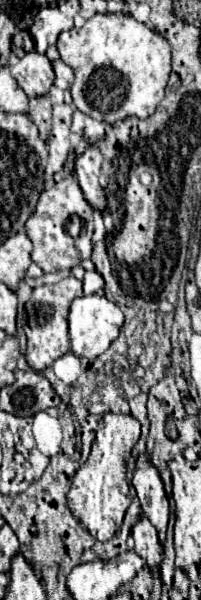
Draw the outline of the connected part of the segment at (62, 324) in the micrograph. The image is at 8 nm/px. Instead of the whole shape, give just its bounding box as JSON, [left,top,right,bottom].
[26,277,82,371]

